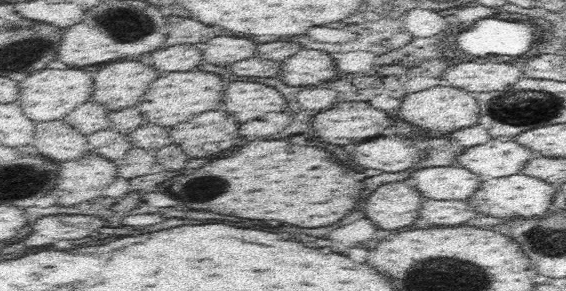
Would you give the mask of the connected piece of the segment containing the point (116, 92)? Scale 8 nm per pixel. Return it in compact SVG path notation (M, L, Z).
M131 60L107 64L93 76L93 100L107 110L135 106L155 78L157 72L151 64Z

